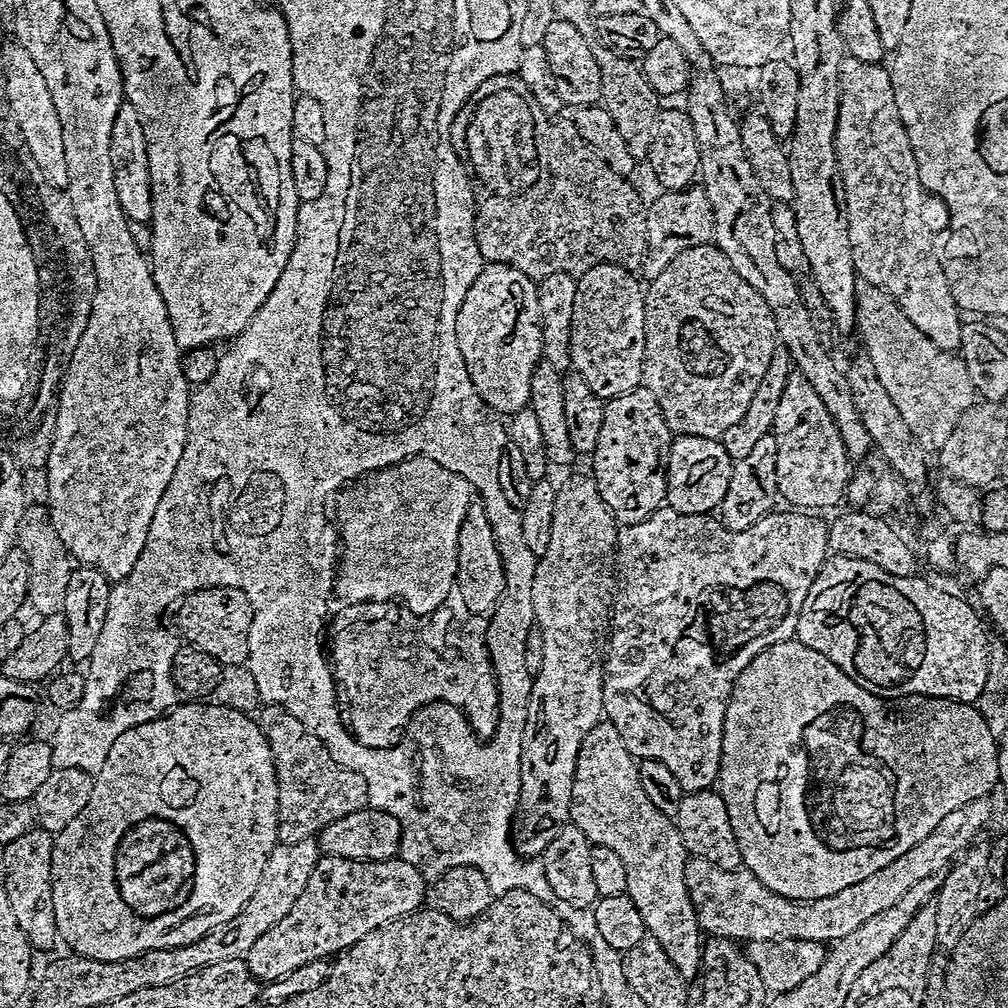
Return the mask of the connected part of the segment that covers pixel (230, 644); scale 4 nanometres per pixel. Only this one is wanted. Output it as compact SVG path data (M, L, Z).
M203 588L191 592L180 601L176 612L176 624L191 647L210 654L221 666L247 664L250 650L250 622L252 603L237 588Z

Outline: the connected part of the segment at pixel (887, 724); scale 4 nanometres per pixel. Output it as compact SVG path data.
M793 638L762 650L762 654L758 654L758 658L754 658L754 662L750 662L750 666L746 666L746 670L742 670L742 674L736 679L736 685L732 691L732 696L728 699L728 709L726 710L718 791L726 802L726 810L730 810L730 826L734 826L734 838L738 838L738 850L744 859L743 867L755 874L767 888L774 890L774 894L782 894L791 900L817 900L838 894L838 890L846 890L846 886L854 886L854 882L862 882L862 878L867 878L869 874L882 870L882 866L887 866L890 862L894 862L894 858L906 854L906 850L910 850L910 846L922 842L922 838L926 838L926 834L930 834L930 830L934 830L934 826L938 826L938 822L942 822L942 818L946 818L946 814L950 814L950 810L958 810L958 806L966 806L966 802L988 796L991 793L991 788L1000 784L1000 767L996 753L997 743L998 740L990 734L985 719L982 718L982 714L975 706L956 704L953 700L937 700L935 698L904 698L899 702L883 700L881 696L870 694L870 690L862 690L862 686L858 686L858 682L854 682L845 672L838 670L838 666L834 666L834 662L830 662L830 658L826 658L826 654L818 654L818 650L810 650L810 646L806 646L802 641Z

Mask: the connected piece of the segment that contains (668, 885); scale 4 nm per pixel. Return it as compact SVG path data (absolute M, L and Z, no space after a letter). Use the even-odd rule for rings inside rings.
M607 720L600 723L582 738L582 746L578 750L578 762L574 770L574 786L572 801L568 811L571 823L586 834L586 838L598 846L607 846L615 850L618 858L626 865L627 896L638 906L638 914L642 914L644 931L652 936L666 950L666 958L674 962L674 970L685 982L692 982L702 972L702 933L700 923L696 921L694 906L690 902L690 894L686 890L686 862L689 854L682 842L682 834L678 834L673 817L662 814L650 803L650 798L642 791L642 781L638 779L640 765L635 756L626 750L626 742L622 742L622 734Z

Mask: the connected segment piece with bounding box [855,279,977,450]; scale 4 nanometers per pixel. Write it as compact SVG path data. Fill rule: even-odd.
M856 281L856 326L864 339L863 351L867 352L886 394L894 398L906 426L914 430L914 438L926 450L938 450L954 430L958 418L977 399L976 388L970 382L970 374L964 361L956 352L943 352L878 286Z

